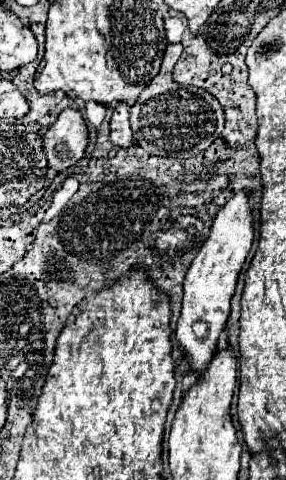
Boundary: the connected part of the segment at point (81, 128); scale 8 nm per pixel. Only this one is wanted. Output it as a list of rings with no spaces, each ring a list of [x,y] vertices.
[[[64,109],[42,139],[48,167],[64,171],[76,165],[76,161],[84,155],[88,145],[86,121],[78,109]]]

